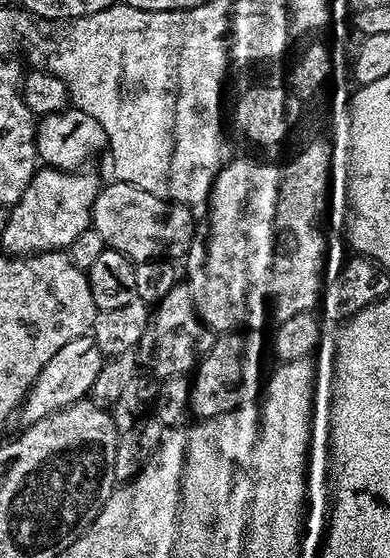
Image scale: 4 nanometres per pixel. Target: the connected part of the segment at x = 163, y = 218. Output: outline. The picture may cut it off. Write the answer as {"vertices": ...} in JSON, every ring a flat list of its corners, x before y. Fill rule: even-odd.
{"vertices":[[111,181,99,190,93,202,90,215,92,230,103,238,110,250,123,253,133,262,155,259,176,259,184,256,195,238,192,211,186,204,173,204,163,198,155,197,146,190,139,189,127,182]]}

